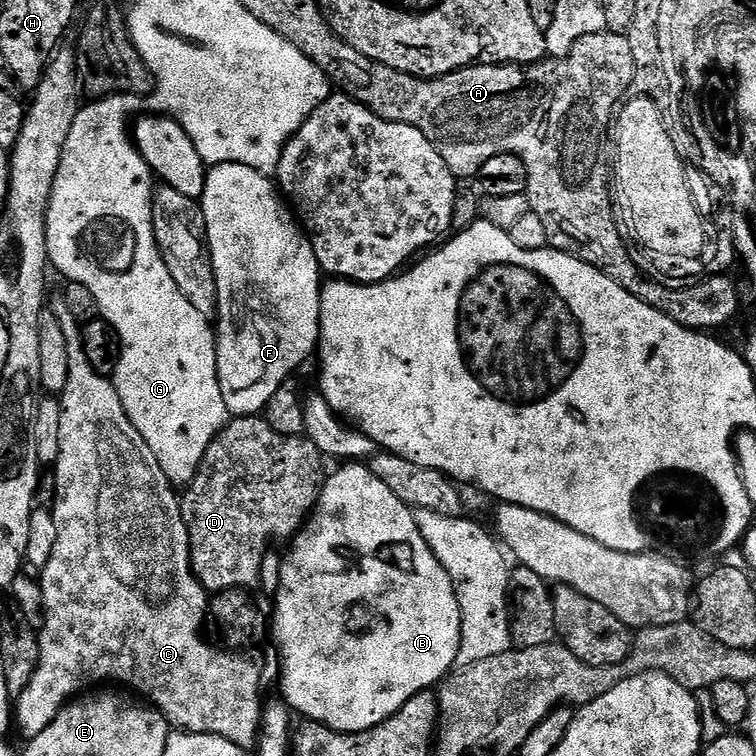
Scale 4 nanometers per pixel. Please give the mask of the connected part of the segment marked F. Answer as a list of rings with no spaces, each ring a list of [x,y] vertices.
[[[217,164],[209,167],[206,188],[198,203],[204,215],[204,234],[212,259],[212,280],[216,284],[214,331],[222,402],[226,402],[233,417],[254,416],[263,413],[270,398],[274,398],[274,390],[289,383],[291,376],[307,362],[308,355],[317,351],[322,287],[320,263],[314,258],[303,228],[282,199],[277,185],[250,166]]]

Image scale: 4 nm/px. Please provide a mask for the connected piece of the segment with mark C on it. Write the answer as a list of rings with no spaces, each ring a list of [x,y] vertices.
[[[56,298],[53,304],[51,301],[50,310],[62,324],[62,334],[66,336],[66,347],[68,357],[70,357],[70,374],[66,378],[63,392],[58,396],[62,426],[58,426],[58,458],[54,465],[56,502],[50,509],[54,518],[54,526],[58,526],[58,542],[54,545],[54,554],[50,554],[50,562],[46,562],[46,566],[39,569],[38,572],[44,603],[44,625],[38,629],[40,657],[38,658],[38,670],[34,670],[34,678],[30,678],[30,686],[26,686],[26,690],[22,690],[22,694],[15,697],[15,723],[18,728],[20,724],[20,732],[24,735],[25,741],[38,738],[38,734],[42,734],[42,730],[46,730],[46,726],[54,722],[54,718],[64,709],[65,704],[79,697],[85,690],[107,685],[104,683],[109,680],[112,684],[125,684],[126,687],[133,688],[137,692],[135,693],[137,697],[145,696],[145,698],[140,698],[147,701],[156,711],[161,712],[173,729],[226,738],[239,748],[255,749],[260,738],[260,719],[265,706],[265,701],[260,700],[260,668],[250,657],[243,656],[240,652],[223,652],[222,649],[207,644],[203,634],[200,633],[204,628],[204,619],[207,621],[210,616],[210,594],[192,573],[190,540],[182,518],[177,489],[168,481],[166,474],[162,474],[162,466],[158,466],[158,458],[154,458],[154,450],[146,446],[146,438],[142,438],[142,434],[134,430],[134,422],[126,418],[126,410],[118,398],[116,387],[112,385],[111,379],[98,374],[94,366],[90,366],[86,358],[86,350],[82,350],[80,341],[82,326],[76,321],[74,314],[70,314],[63,298]]]

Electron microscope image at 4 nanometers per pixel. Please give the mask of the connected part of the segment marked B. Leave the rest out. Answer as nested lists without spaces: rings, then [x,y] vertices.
[[[348,462],[336,473],[329,475],[320,491],[320,500],[312,509],[311,516],[304,522],[304,527],[296,533],[291,541],[288,556],[283,557],[281,591],[274,597],[276,603],[276,620],[274,616],[274,636],[280,647],[280,688],[282,699],[293,713],[300,712],[309,721],[325,724],[336,732],[365,732],[368,728],[378,726],[390,719],[394,713],[410,698],[419,692],[435,689],[457,667],[458,646],[462,638],[462,614],[458,606],[458,598],[454,594],[454,586],[450,582],[450,574],[442,570],[442,562],[434,558],[430,546],[426,546],[426,538],[418,530],[412,517],[413,509],[398,498],[394,498],[394,490],[373,474],[371,467],[360,462]]]

